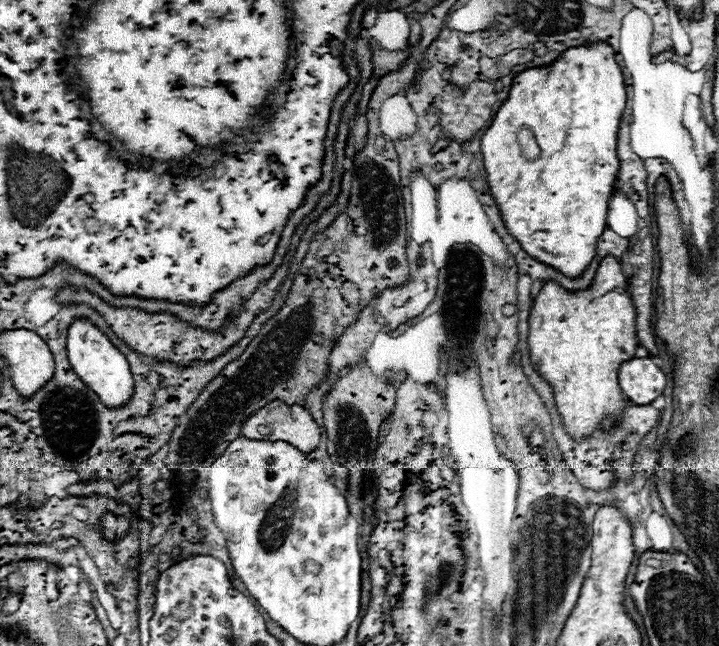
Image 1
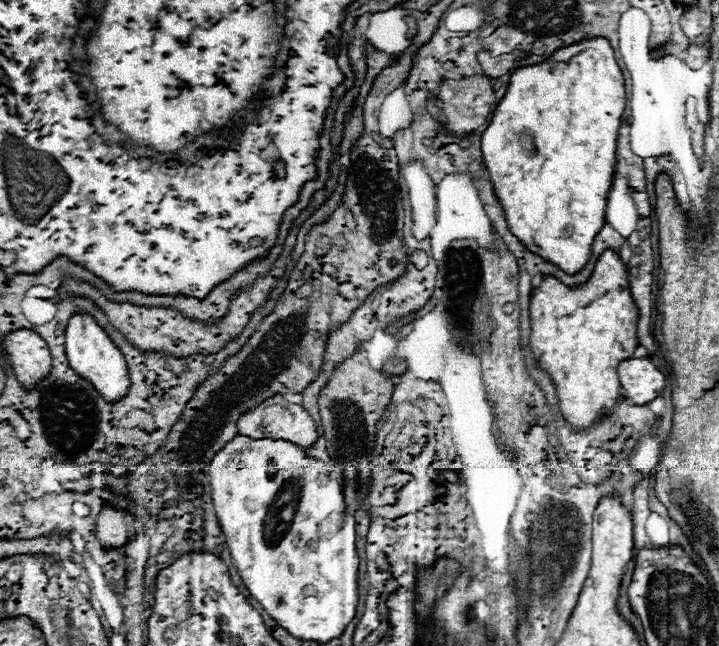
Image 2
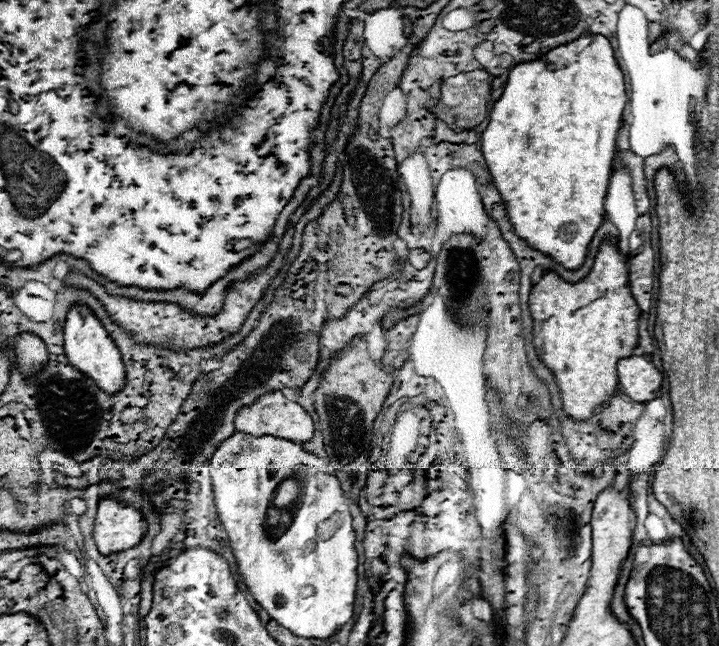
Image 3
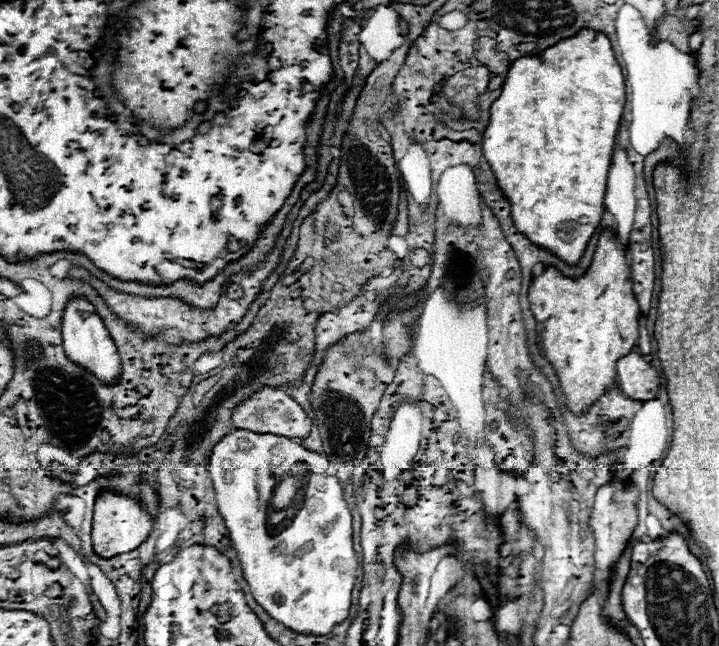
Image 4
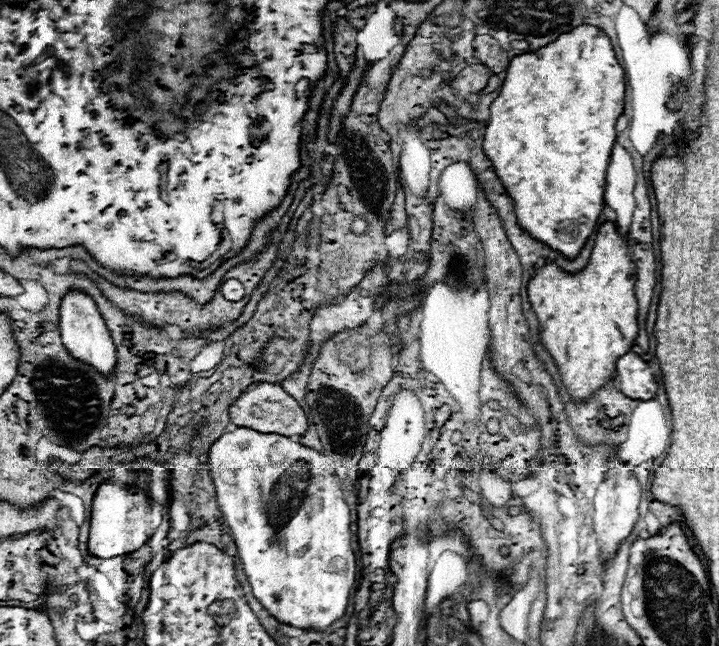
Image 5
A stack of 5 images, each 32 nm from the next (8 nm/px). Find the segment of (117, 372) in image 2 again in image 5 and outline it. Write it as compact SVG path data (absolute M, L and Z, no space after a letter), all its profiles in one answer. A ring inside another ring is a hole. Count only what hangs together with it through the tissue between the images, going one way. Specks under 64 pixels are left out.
M68 290L60 300L60 334L66 350L80 360L86 360L100 372L110 372L116 364L116 348L104 324L96 302L82 290Z

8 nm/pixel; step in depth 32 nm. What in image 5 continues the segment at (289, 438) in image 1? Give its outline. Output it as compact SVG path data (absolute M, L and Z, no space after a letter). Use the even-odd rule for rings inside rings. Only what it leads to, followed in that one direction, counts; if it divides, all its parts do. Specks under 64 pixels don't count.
M252 382L246 392L238 396L238 400L230 406L230 418L236 426L254 428L256 432L266 434L282 434L282 436L302 436L308 428L308 418L300 404L284 392L282 386L270 382Z

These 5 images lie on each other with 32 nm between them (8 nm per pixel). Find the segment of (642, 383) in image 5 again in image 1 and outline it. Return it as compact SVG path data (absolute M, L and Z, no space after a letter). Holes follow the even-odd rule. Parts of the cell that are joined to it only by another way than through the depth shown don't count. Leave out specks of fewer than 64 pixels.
M632 358L624 362L618 370L618 378L624 396L636 404L650 404L662 396L666 388L666 376L652 358Z

